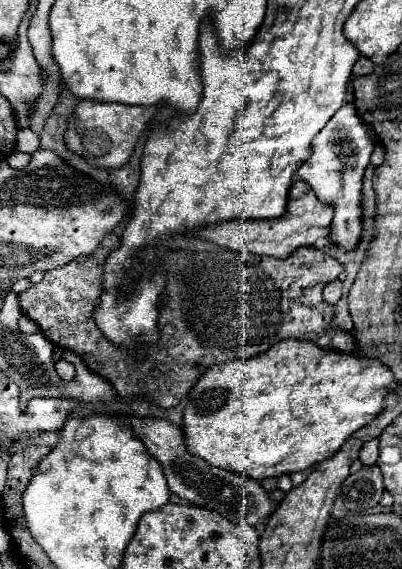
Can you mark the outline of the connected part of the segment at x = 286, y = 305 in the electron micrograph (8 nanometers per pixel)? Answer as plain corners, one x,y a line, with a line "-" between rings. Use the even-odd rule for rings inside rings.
108,233
98,249
86,257
74,259
58,269
50,269
44,279
32,285
28,291
18,295
22,311
40,325
48,341
56,347
70,349
78,353
90,371
100,377
106,377
122,399
138,397
140,401
148,401
158,407
176,407
182,397
196,385
196,381
206,373
210,365
226,363
232,359
246,359
268,351
272,345
284,339
306,339
316,341
324,349
352,351
354,339
350,333
342,329
332,329
330,319
334,315
334,307
322,299
322,289
328,281
334,281
342,265
316,247
300,247
288,259
274,259
268,255
252,255
240,251
162,251
162,249
146,249
148,263
164,263
168,285
164,291
164,307
160,311
160,341
152,347
140,347
138,351
130,351
124,347
112,345
96,327
92,319
92,311
98,305
98,297
102,293
102,267
110,251
120,247
120,237

